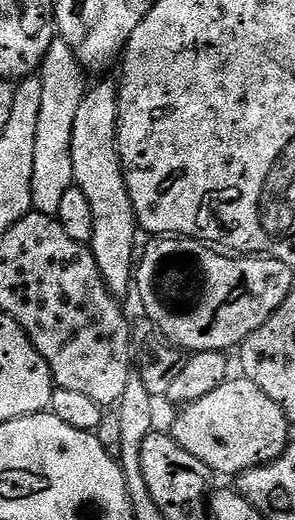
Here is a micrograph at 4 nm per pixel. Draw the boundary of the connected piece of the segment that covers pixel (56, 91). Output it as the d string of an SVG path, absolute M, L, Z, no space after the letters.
M56 39L44 55L40 78L43 91L40 117L37 120L31 203L33 212L53 217L60 211L64 194L75 188L72 175L72 123L76 123L76 110L80 108L88 88L88 74L76 59L72 47L61 39Z

